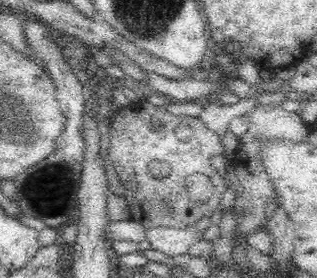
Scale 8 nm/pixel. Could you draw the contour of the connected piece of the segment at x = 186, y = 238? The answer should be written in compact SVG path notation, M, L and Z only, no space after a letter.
M158 226L158 228L145 228L145 234L145 240L150 243L150 248L152 250L159 250L172 257L186 254L190 245L204 239L204 233L198 232L194 226L188 226L188 228L165 228L164 226Z

